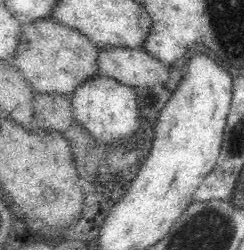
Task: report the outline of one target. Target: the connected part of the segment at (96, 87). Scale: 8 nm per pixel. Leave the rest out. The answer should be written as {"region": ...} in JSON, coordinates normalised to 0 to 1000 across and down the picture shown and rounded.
{"region":[[[381,304],[287,388],[303,472],[365,540],[402,568],[422,568],[434,588],[455,588],[488,564],[512,572],[578,516],[578,448],[557,368],[463,312]]]}

